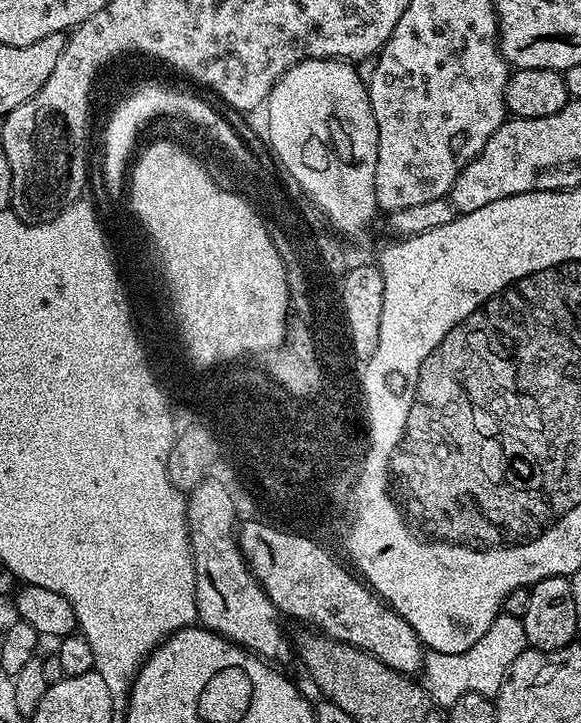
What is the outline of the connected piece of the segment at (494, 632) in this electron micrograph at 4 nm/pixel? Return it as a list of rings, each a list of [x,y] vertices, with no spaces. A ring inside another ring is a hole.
[[[498,615],[490,622],[490,630],[470,646],[462,654],[442,654],[429,651],[422,665],[422,686],[430,694],[435,704],[450,706],[462,698],[462,694],[482,694],[489,698],[495,697],[504,680],[508,676],[510,666],[528,648],[528,639],[524,629],[524,621],[518,617]]]

